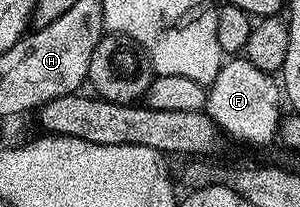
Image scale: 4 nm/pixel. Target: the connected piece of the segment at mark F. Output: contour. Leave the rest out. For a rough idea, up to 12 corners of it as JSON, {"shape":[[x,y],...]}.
{"shape":[[246,56],[224,60],[205,112],[247,145],[276,140],[281,85]]}

